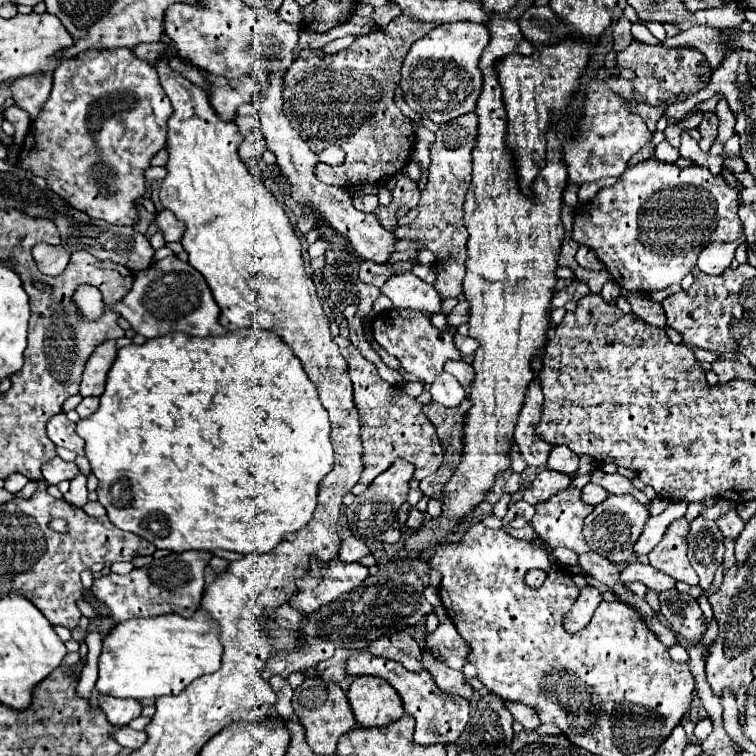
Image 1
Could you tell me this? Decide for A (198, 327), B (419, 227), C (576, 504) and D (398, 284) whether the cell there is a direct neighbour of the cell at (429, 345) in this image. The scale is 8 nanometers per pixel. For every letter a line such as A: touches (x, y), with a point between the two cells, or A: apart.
A: apart
B: apart
C: apart
D: touches (412, 309)

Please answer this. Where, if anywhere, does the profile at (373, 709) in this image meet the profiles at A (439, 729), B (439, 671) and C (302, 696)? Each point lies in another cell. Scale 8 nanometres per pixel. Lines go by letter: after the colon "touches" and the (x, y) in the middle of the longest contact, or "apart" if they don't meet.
A: touches (389, 685)
B: apart
C: touches (351, 709)

